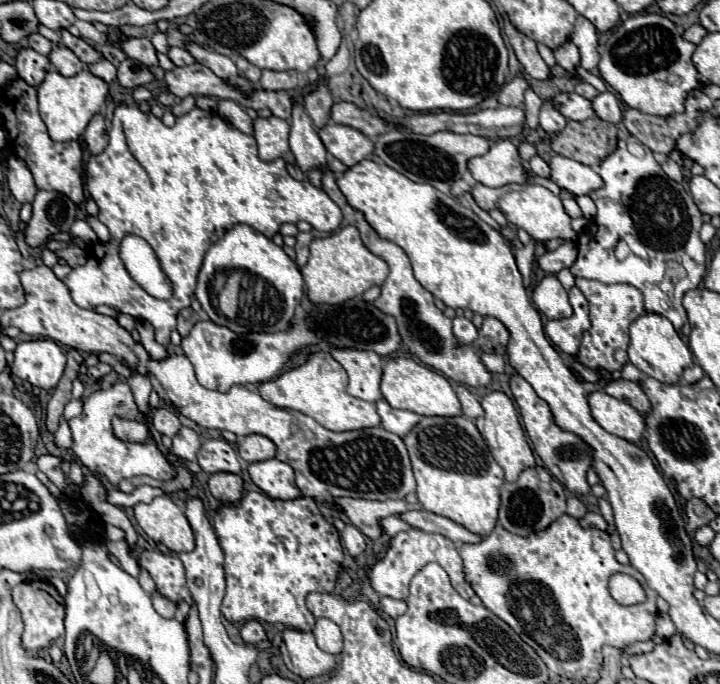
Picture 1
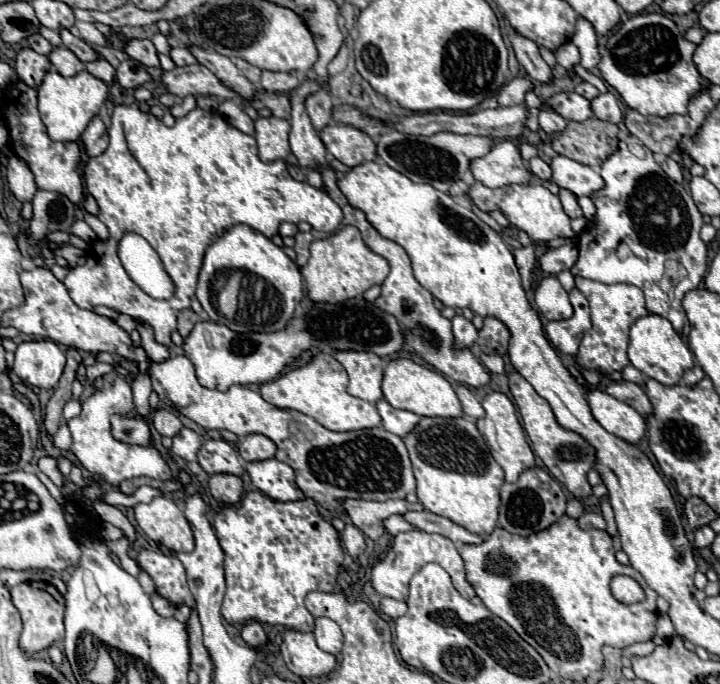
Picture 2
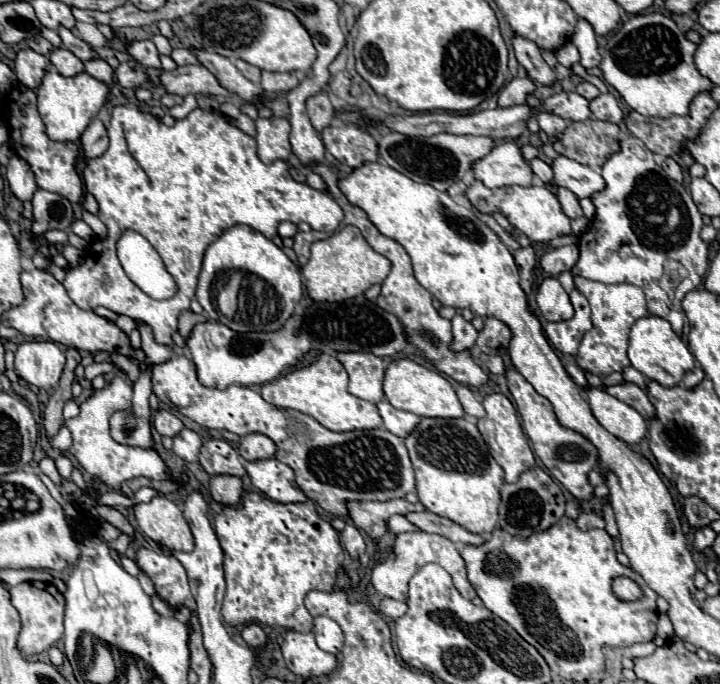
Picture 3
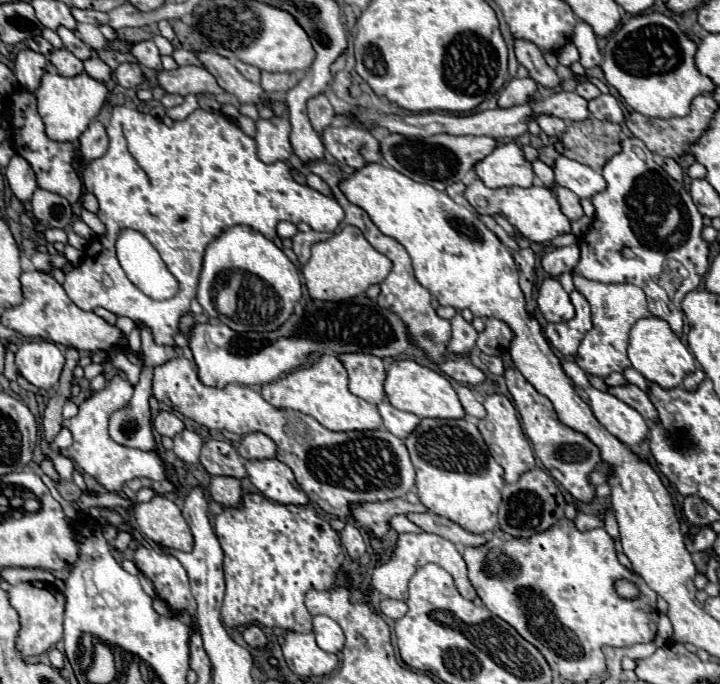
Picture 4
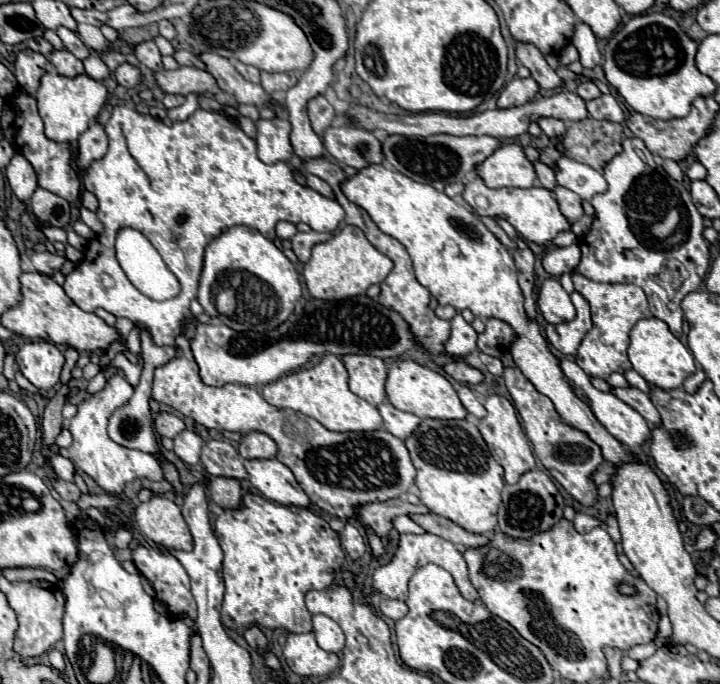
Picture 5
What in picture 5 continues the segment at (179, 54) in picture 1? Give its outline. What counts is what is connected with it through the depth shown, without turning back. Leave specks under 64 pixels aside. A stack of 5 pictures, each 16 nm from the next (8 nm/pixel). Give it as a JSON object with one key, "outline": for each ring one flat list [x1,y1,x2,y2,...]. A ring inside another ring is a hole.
{"outline":[[176,50,174,52,174,60,180,64,180,66,198,66,198,68,204,68,204,64,200,62,200,58,188,50]]}

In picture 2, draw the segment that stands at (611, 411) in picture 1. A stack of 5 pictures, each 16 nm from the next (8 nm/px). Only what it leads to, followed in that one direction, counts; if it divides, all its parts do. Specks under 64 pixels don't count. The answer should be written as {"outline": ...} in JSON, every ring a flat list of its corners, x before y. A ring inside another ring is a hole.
{"outline":[[604,390,588,392,586,400,590,404,590,410,592,410,592,416,596,418,596,422,610,434,614,434,630,444,638,444,638,440,644,436,646,420,630,404,616,400,614,396,606,394]]}

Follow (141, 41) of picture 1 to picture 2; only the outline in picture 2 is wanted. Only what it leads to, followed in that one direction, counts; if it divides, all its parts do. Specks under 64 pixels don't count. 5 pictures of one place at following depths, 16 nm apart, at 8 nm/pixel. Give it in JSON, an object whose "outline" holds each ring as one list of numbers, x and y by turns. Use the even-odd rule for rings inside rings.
{"outline":[[136,38,126,40,124,42,124,52,130,58,138,60,140,64,144,64,144,66,160,66,156,48,154,48,154,44,150,40,136,40]]}

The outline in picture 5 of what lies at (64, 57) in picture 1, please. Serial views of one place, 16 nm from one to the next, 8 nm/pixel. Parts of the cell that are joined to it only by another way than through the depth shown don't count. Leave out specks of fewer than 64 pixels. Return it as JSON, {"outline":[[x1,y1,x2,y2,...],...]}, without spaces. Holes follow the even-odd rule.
{"outline":[[54,50,50,54,50,62,56,66,58,74,62,76,78,76,78,74,84,74,84,66,82,66,82,60,78,60,74,54,70,54,68,50]]}

